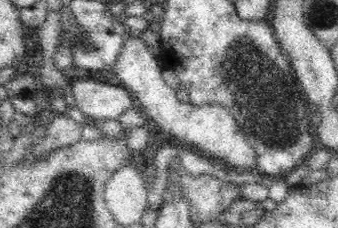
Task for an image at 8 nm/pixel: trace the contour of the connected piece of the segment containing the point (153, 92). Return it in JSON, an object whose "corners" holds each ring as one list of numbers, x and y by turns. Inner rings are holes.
{"corners":[[126,32,122,48,116,56,116,62,110,68,110,74,121,82,122,88,131,93,142,114,155,122,162,130,168,130,170,135,180,142,180,146,210,160,219,162,219,165,241,174,250,170,257,171,257,154,248,145,240,125,224,107,220,105,196,106,184,103,176,97,176,91,162,79,162,70,156,55,148,49,147,44,138,34]]}

